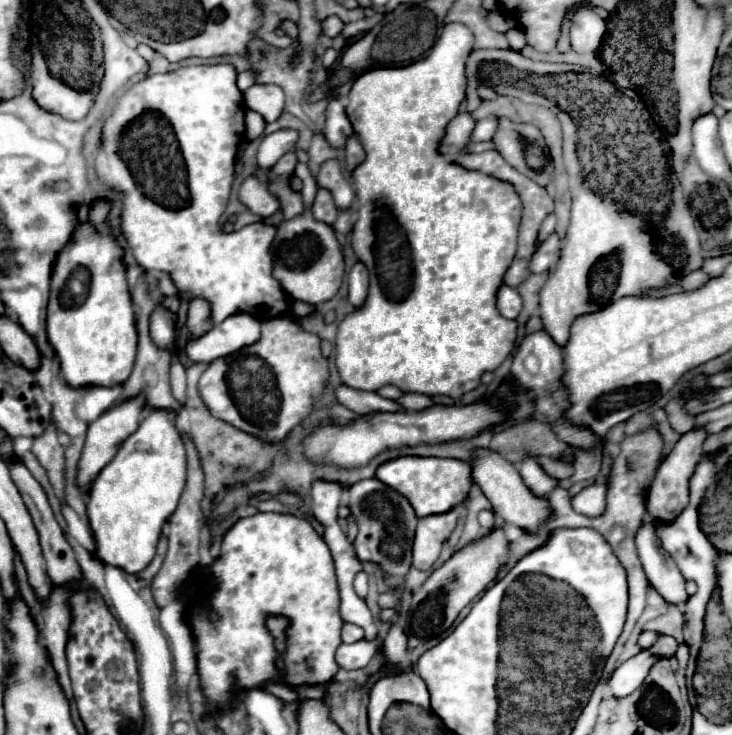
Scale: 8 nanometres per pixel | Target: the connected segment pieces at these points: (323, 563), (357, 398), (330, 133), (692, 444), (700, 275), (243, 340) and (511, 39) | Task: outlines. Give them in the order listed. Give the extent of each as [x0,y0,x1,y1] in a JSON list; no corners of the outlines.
[[193,513,343,705],[337,385,403,415],[325,97,353,147],[647,427,709,523],[681,271,709,291],[187,315,261,363],[503,27,527,51]]

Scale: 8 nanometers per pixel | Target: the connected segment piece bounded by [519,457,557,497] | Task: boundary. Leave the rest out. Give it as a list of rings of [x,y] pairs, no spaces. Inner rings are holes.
[[[525,457],[519,465],[519,473],[523,477],[523,481],[527,483],[527,487],[531,487],[531,491],[539,497],[543,497],[547,491],[551,491],[557,485],[557,479],[551,479],[533,457]]]

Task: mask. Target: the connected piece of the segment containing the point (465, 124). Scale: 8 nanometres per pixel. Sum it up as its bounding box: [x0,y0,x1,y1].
[443,113,475,159]

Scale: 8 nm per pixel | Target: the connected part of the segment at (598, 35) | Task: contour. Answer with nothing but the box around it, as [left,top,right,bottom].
[571,5,605,53]

